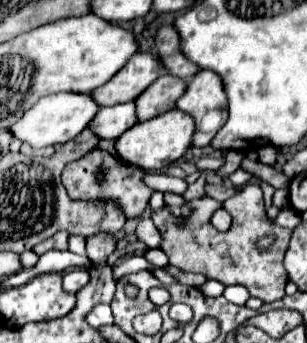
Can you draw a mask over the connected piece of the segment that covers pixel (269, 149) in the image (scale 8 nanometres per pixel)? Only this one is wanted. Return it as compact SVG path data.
M263 146L261 150L259 150L259 162L263 162L263 164L275 164L277 162L277 156L279 156L279 150L277 148L273 148L273 146Z

